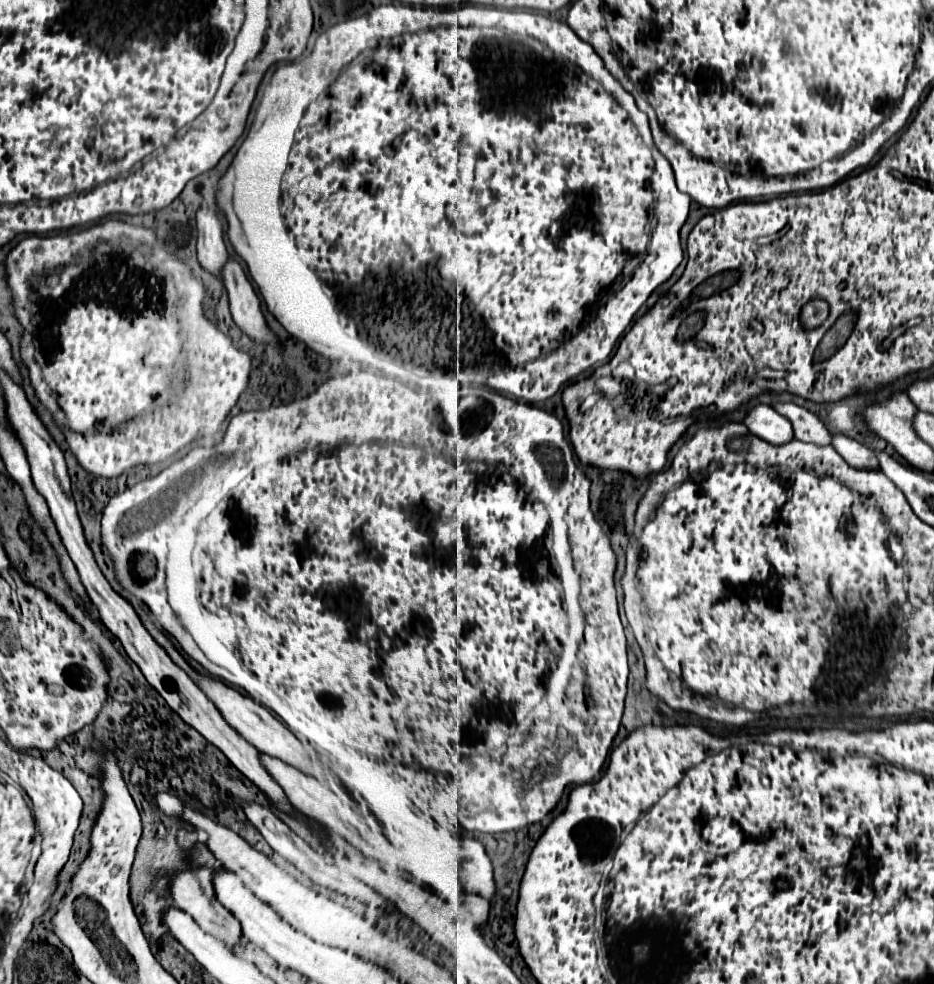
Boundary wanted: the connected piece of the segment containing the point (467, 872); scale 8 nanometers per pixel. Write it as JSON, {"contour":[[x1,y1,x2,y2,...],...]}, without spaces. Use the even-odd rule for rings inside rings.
{"contour":[[464,839,464,861,460,871,460,881,464,891,472,891,474,895,484,895,484,899,492,901,494,895,494,879,492,879,492,863,484,851,484,845,476,839]]}

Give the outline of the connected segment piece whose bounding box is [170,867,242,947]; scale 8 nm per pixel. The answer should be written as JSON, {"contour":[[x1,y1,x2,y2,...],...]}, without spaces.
{"contour":[[202,867,196,873,194,871,180,871,170,877,170,889,172,889,174,907,180,907,184,913,192,915,192,919,196,919,196,923,204,931,208,931,210,935,214,935,216,939,220,939,228,947,236,947,236,943,240,943,240,939,242,939,240,921,234,915,230,915,230,911,222,903,218,903,214,887,212,887,212,869]]}

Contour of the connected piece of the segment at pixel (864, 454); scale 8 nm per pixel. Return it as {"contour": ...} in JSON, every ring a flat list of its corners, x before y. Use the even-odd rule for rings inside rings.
{"contour":[[834,435,832,445,834,445,834,449,836,449,852,467,880,471,876,453,874,453,872,449,864,447,862,443,858,443,858,441,854,441,854,439,848,439,848,437,844,437,844,435]]}

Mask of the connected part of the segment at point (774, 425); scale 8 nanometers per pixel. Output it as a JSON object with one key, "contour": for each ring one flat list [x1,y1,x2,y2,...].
{"contour":[[756,405,744,423,754,435,772,445,784,445,794,439,792,423,784,415,778,415,770,405]]}

